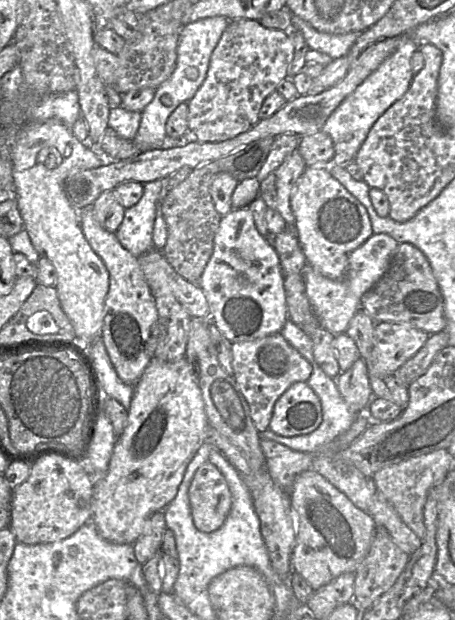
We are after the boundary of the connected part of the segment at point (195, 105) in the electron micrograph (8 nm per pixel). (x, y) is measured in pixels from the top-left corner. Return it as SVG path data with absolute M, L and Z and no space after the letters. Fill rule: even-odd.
M236 19L230 21L228 27L224 30L217 46L215 47L209 62L209 67L205 80L197 90L196 94L190 99L188 104L188 136L194 138L199 142L222 142L225 140L232 139L239 134L251 129L259 120L259 111L266 97L272 92L277 90L279 83L287 77L287 70L289 64L292 61L294 53L294 46L291 41L288 32L280 31L277 29L270 29L264 27L259 21L253 19Z

